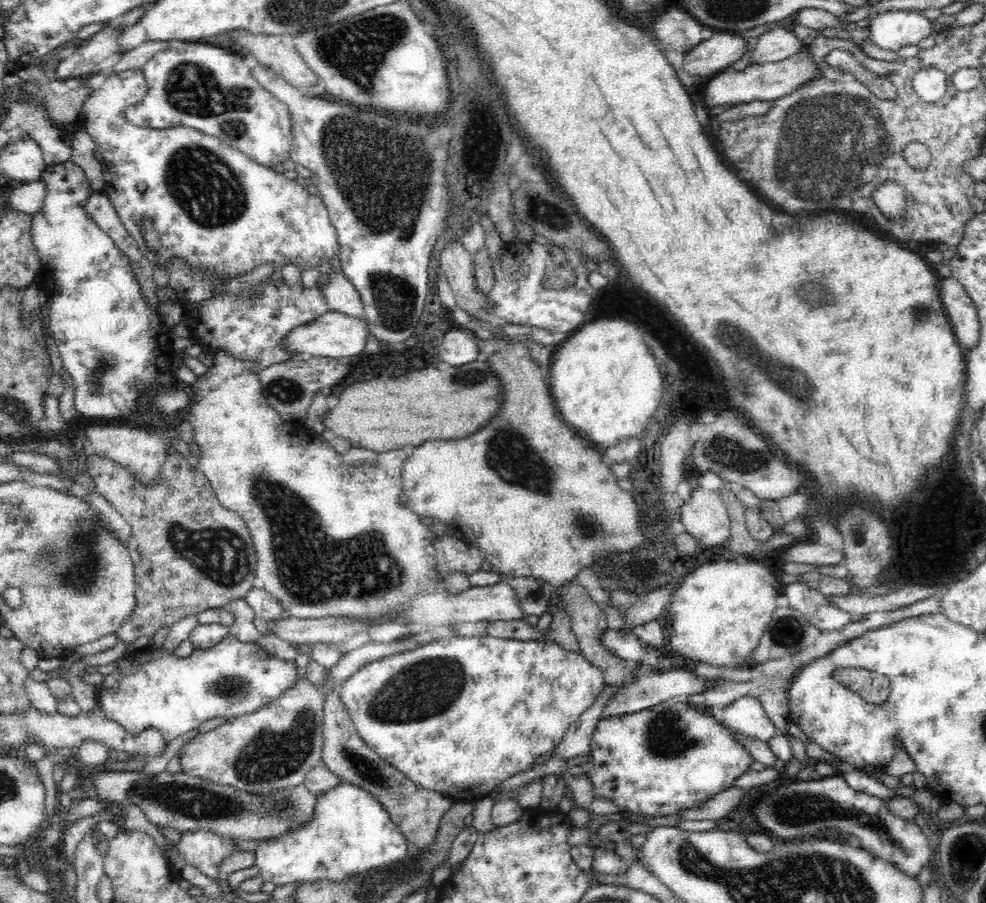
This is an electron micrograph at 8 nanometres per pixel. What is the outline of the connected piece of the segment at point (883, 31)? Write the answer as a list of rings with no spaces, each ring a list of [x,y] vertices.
[[[894,11],[886,12],[872,18],[868,24],[870,40],[878,49],[900,51],[902,48],[911,45],[918,45],[928,36],[935,36],[936,32],[932,27],[932,21],[922,16],[918,11]]]

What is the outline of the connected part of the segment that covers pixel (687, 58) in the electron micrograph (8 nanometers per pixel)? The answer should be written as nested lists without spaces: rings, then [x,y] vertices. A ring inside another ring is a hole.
[[[714,32],[710,40],[703,40],[696,44],[691,51],[684,53],[682,70],[692,76],[710,78],[710,74],[717,75],[729,70],[732,65],[744,56],[747,39],[741,35]]]

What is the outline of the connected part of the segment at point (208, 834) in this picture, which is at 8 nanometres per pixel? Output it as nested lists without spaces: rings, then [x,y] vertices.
[[[198,829],[182,833],[177,848],[178,854],[184,858],[186,864],[214,879],[223,875],[220,872],[220,864],[224,862],[224,858],[240,851],[236,845],[238,841],[216,832]]]

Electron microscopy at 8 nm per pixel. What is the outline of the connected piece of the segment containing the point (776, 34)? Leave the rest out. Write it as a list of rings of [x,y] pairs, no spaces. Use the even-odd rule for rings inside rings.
[[[776,24],[759,37],[758,44],[753,48],[750,64],[778,63],[792,57],[802,50],[802,42],[795,37],[789,28]]]

